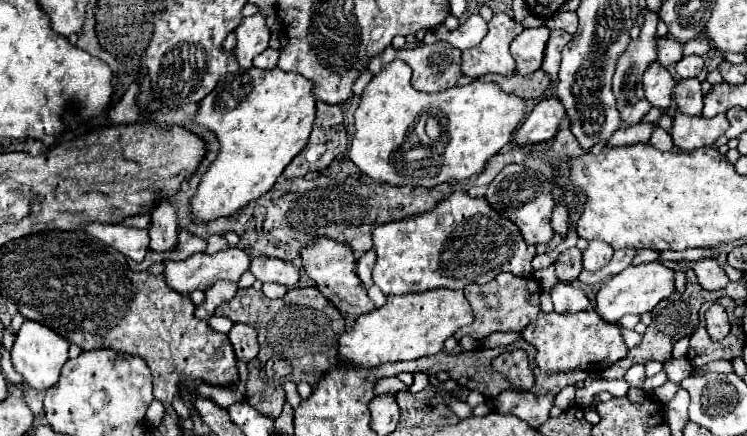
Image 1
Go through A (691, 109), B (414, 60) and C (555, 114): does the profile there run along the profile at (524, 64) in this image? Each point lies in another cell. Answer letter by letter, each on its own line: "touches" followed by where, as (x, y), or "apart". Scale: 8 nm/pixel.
A: apart
B: apart
C: apart

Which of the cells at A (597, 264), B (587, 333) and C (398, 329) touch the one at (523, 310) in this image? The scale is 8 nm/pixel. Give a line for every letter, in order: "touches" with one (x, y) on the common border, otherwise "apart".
A: apart
B: touches (531, 322)
C: touches (471, 311)

